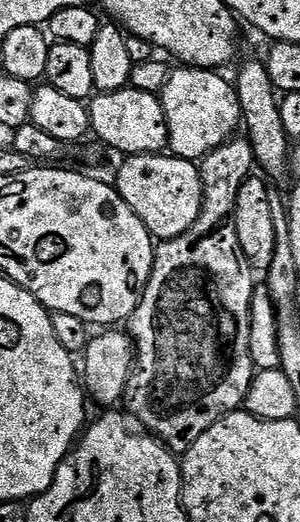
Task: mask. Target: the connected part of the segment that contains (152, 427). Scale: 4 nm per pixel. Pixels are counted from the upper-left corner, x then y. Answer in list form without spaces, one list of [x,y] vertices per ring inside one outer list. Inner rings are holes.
[[[245,138],[228,140],[223,146],[216,148],[210,156],[206,156],[204,160],[200,161],[199,167],[201,169],[201,189],[205,192],[205,198],[201,201],[199,218],[195,222],[195,226],[191,226],[191,230],[187,230],[182,236],[177,236],[174,240],[160,241],[156,245],[153,253],[153,273],[147,282],[139,306],[133,311],[132,317],[127,324],[127,332],[133,341],[135,349],[135,367],[125,387],[127,404],[129,400],[130,408],[128,408],[128,411],[134,417],[137,415],[141,419],[140,427],[144,431],[148,432],[150,436],[156,436],[158,440],[163,441],[175,454],[185,453],[193,445],[195,438],[199,438],[199,434],[211,430],[211,426],[215,426],[215,422],[219,422],[219,418],[223,418],[228,412],[238,411],[245,403],[255,375],[253,359],[251,358],[251,298],[255,287],[255,281],[253,281],[255,269],[239,246],[239,234],[235,228],[235,218],[233,217],[239,186],[243,186],[243,182],[249,179],[255,168],[253,147]]]

